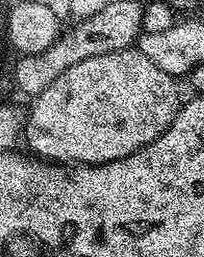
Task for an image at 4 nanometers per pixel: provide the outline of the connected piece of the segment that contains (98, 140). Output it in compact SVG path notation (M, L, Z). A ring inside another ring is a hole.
M137 48L80 60L80 64L68 68L68 72L33 99L34 107L28 110L24 142L30 145L29 153L33 157L55 164L100 166L131 158L133 154L143 153L174 123L180 109L177 84L174 76L158 68Z

